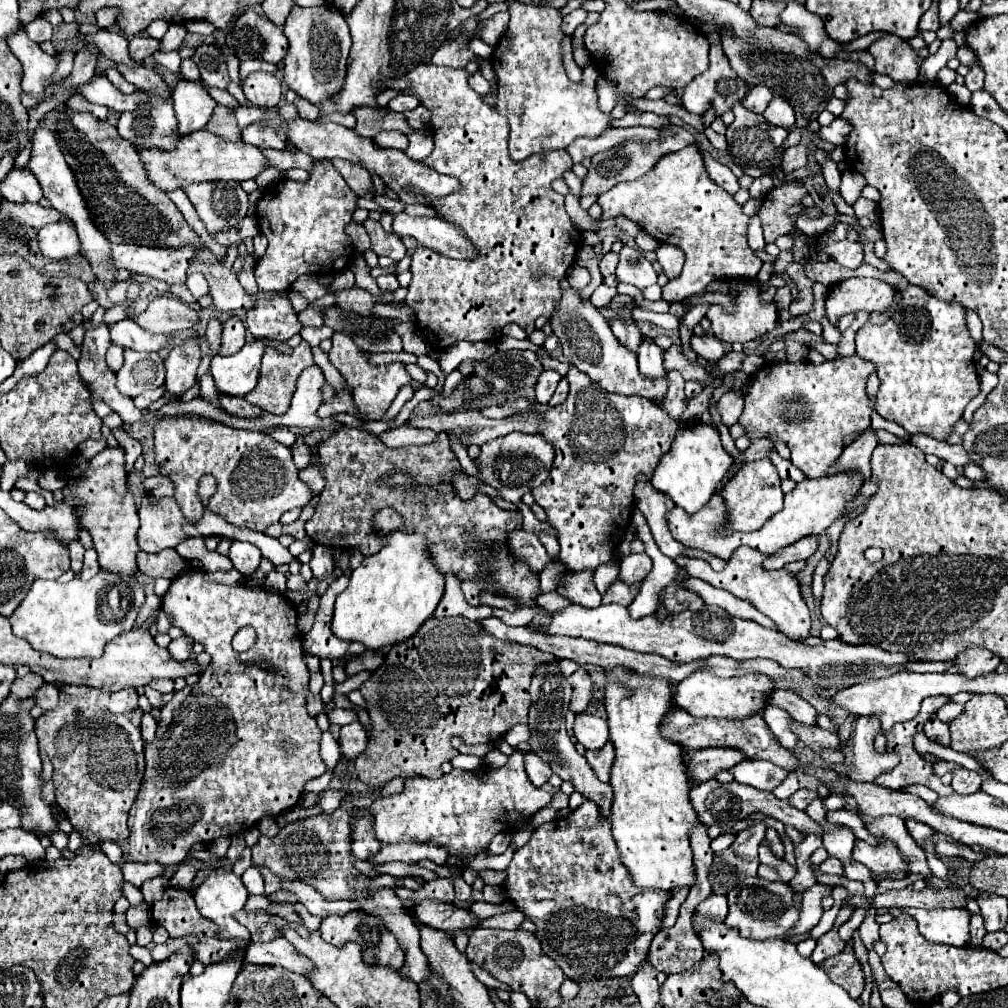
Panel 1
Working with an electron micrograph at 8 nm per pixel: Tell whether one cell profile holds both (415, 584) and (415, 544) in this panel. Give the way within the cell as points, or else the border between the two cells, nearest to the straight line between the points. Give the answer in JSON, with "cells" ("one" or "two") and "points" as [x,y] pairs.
{"cells":"one","points":[[411,565]]}

